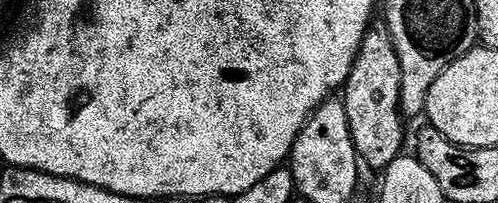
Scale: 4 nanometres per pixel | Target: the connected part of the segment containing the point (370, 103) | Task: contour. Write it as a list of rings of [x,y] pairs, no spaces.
[[[376,31],[369,32],[342,90],[342,100],[350,119],[356,152],[372,165],[387,167],[401,156],[404,121],[400,118],[400,84],[403,81],[406,75],[400,69],[400,56],[392,45],[392,36],[387,31],[381,32],[381,37]]]

